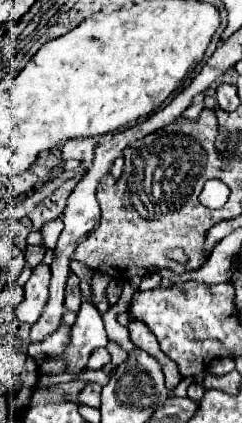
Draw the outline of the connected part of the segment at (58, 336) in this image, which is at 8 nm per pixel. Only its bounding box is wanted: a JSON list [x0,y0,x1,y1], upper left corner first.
[29,323,71,361]

